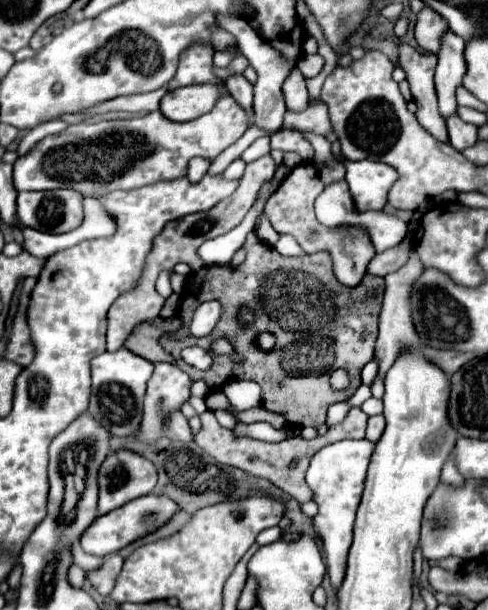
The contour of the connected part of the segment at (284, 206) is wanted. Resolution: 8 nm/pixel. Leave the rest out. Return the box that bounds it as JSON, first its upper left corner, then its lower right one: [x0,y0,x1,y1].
[265,164,375,286]

